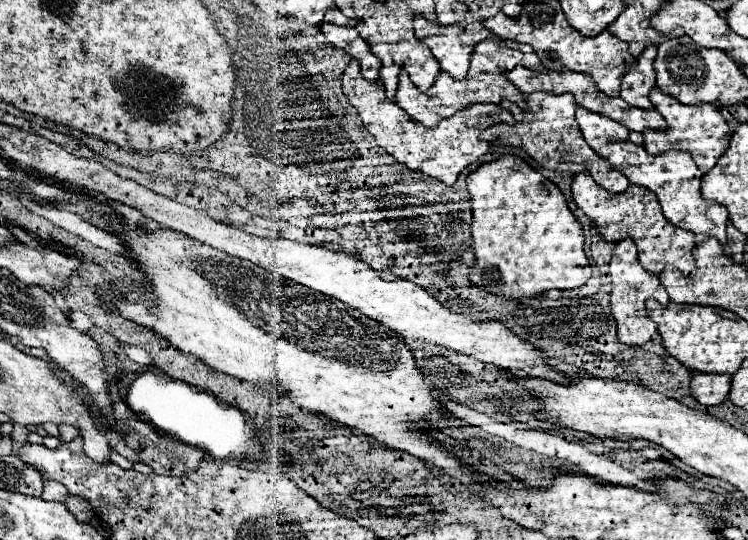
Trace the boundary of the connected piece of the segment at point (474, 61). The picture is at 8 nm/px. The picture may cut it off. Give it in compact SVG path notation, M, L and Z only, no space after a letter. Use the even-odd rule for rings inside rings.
M497 36L479 42L479 46L475 46L475 56L471 56L471 70L469 76L463 82L455 82L453 78L449 78L449 74L439 72L439 78L435 80L435 86L431 86L431 90L427 90L425 94L413 86L413 82L405 76L405 72L401 72L401 82L399 82L399 90L397 90L397 104L415 120L421 122L427 128L437 126L441 120L453 116L459 110L465 110L473 104L499 104L501 100L511 100L519 106L525 106L525 94L521 94L507 78L505 72L513 70L515 66L525 66L529 70L535 72L545 72L539 56L531 50L531 46L527 44L519 44L519 42L511 42L511 40L501 40Z

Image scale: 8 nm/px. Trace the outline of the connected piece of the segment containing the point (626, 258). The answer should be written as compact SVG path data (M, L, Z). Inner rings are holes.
M631 240L617 242L611 264L609 264L609 272L611 272L611 286L613 286L611 294L609 294L611 296L611 314L617 322L617 338L619 338L619 342L623 342L627 346L643 346L657 332L657 326L647 318L645 302L649 298L655 298L661 304L669 304L669 296L667 296L665 288L661 286L659 278L653 274L647 274L643 270L643 266L639 266L637 246Z

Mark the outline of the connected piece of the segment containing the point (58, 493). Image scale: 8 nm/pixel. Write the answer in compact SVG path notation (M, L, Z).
M43 476L43 484L45 484L45 492L43 492L43 500L55 500L55 502L63 502L67 496L67 488L57 484L55 480L49 480Z

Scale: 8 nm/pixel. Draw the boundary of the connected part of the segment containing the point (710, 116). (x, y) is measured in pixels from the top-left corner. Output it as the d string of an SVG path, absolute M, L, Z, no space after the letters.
M659 88L655 92L651 92L651 102L653 102L655 110L665 118L667 130L665 132L663 130L645 130L643 132L643 136L645 136L643 148L653 156L663 154L667 150L689 152L693 156L695 164L699 166L699 170L709 172L717 164L721 154L727 150L729 138L731 138L729 126L721 114L721 110L717 106L705 106L705 104L683 106L679 100L663 94Z

